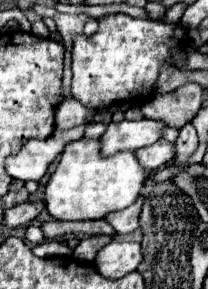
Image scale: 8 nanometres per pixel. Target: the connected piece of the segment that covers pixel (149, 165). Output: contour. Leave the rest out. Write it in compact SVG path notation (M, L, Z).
M160 138L156 144L152 146L146 146L146 148L140 148L134 152L138 162L148 170L148 172L154 172L162 166L166 166L170 160L172 160L172 154L174 154L174 144Z

